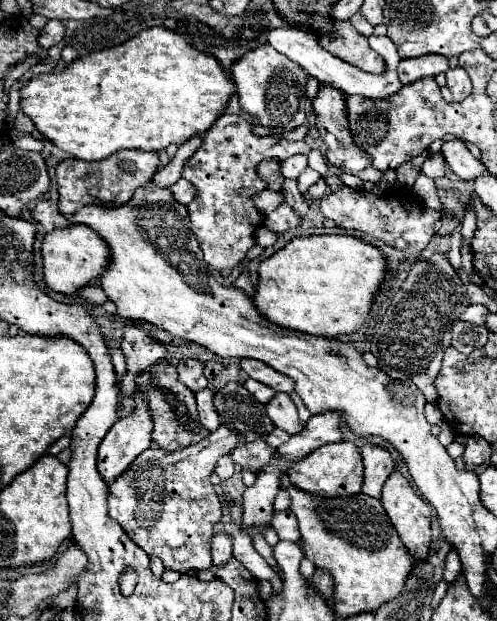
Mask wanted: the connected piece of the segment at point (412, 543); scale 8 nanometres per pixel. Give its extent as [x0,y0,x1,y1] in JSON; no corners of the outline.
[381,471,431,561]

